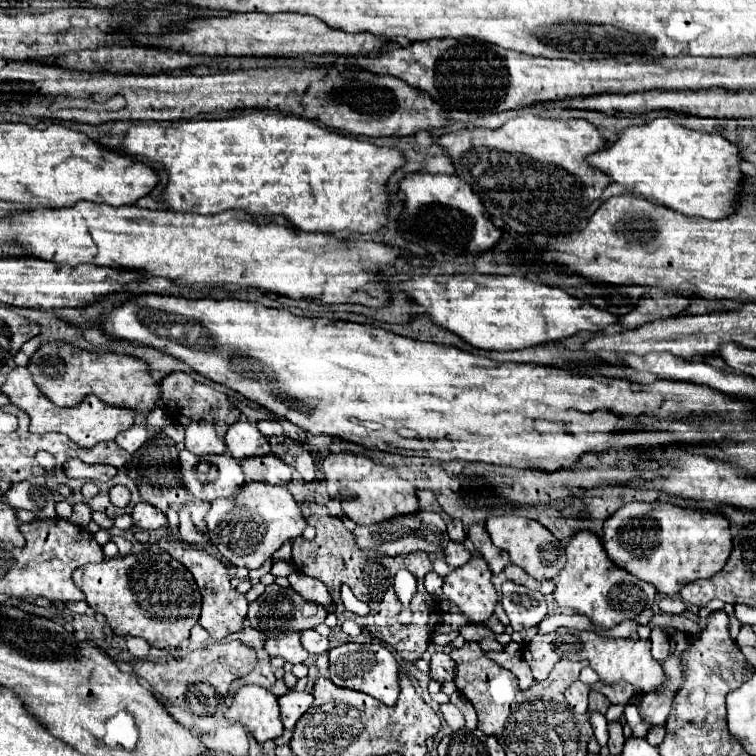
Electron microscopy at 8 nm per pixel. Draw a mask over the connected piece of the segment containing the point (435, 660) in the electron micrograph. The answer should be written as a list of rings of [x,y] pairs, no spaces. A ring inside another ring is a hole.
[[[435,653],[431,657],[431,677],[439,683],[447,683],[447,681],[453,681],[455,679],[455,673],[457,673],[457,665],[455,661],[447,655],[447,653]]]

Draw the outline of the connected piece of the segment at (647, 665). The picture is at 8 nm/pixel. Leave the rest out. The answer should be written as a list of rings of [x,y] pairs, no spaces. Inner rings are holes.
[[[559,627],[547,635],[537,635],[523,647],[523,659],[529,663],[535,681],[547,679],[553,665],[561,659],[587,659],[591,669],[597,671],[601,683],[629,683],[637,693],[649,693],[663,685],[665,673],[661,663],[651,657],[651,643],[647,639],[607,639],[593,631],[577,631]]]

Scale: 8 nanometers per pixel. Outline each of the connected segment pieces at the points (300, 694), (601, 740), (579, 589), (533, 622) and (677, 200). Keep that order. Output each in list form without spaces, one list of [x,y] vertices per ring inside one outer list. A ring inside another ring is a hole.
[[[289,691],[287,695],[279,697],[279,707],[281,707],[281,721],[285,729],[293,729],[297,719],[313,705],[313,695],[305,691]]]
[[[591,713],[591,725],[593,725],[593,731],[595,731],[595,739],[601,747],[607,745],[607,721],[605,721],[605,715],[601,713]]]
[[[579,531],[565,547],[565,553],[567,553],[567,565],[557,575],[557,583],[553,591],[555,603],[559,607],[575,609],[581,615],[587,615],[591,623],[601,629],[613,629],[619,623],[633,619],[641,615],[641,611],[653,607],[657,597],[653,585],[619,569],[607,557],[601,539],[591,531]]]
[[[513,581],[503,583],[501,605],[515,631],[537,627],[547,615],[545,597],[539,591],[531,591]]]
[[[663,117],[649,121],[647,125],[639,127],[627,127],[619,133],[617,141],[607,143],[597,153],[591,153],[589,159],[585,159],[595,169],[609,175],[611,181],[625,187],[627,193],[641,195],[647,199],[655,199],[667,209],[673,209],[687,217],[705,217],[705,219],[721,219],[727,213],[733,213],[733,199],[737,195],[739,183],[741,183],[741,171],[739,171],[739,149],[737,145],[729,143],[725,137],[717,133],[701,133],[691,131],[687,127],[675,125]]]

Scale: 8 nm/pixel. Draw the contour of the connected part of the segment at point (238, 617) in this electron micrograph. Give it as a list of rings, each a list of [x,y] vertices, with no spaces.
[[[163,535],[159,539],[159,545],[161,549],[169,551],[177,561],[181,561],[195,577],[197,585],[199,585],[199,591],[203,595],[203,609],[201,609],[201,617],[199,617],[199,625],[213,637],[213,639],[225,639],[227,635],[239,631],[243,627],[243,621],[245,621],[245,615],[247,615],[247,609],[249,609],[249,603],[245,599],[245,595],[237,593],[231,583],[229,583],[229,573],[225,569],[225,565],[209,555],[207,551],[203,549],[197,549],[197,547],[191,547],[187,545],[183,549],[183,543],[181,541],[173,541],[171,535]]]

